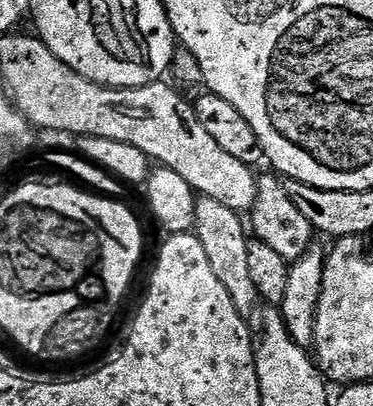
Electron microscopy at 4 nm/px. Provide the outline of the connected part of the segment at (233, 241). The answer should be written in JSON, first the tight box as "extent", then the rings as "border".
{"extent":[192,197,261,316],"border":[[[198,197],[192,233],[196,234],[199,244],[203,244],[203,253],[207,255],[215,277],[222,282],[223,288],[227,288],[227,292],[231,292],[237,311],[249,316],[252,315],[253,305],[261,302],[261,297],[251,281],[247,261],[247,244],[251,238],[247,233],[246,219],[244,222],[241,218],[244,217],[238,211],[227,208],[227,204],[219,204],[219,200]]]}

